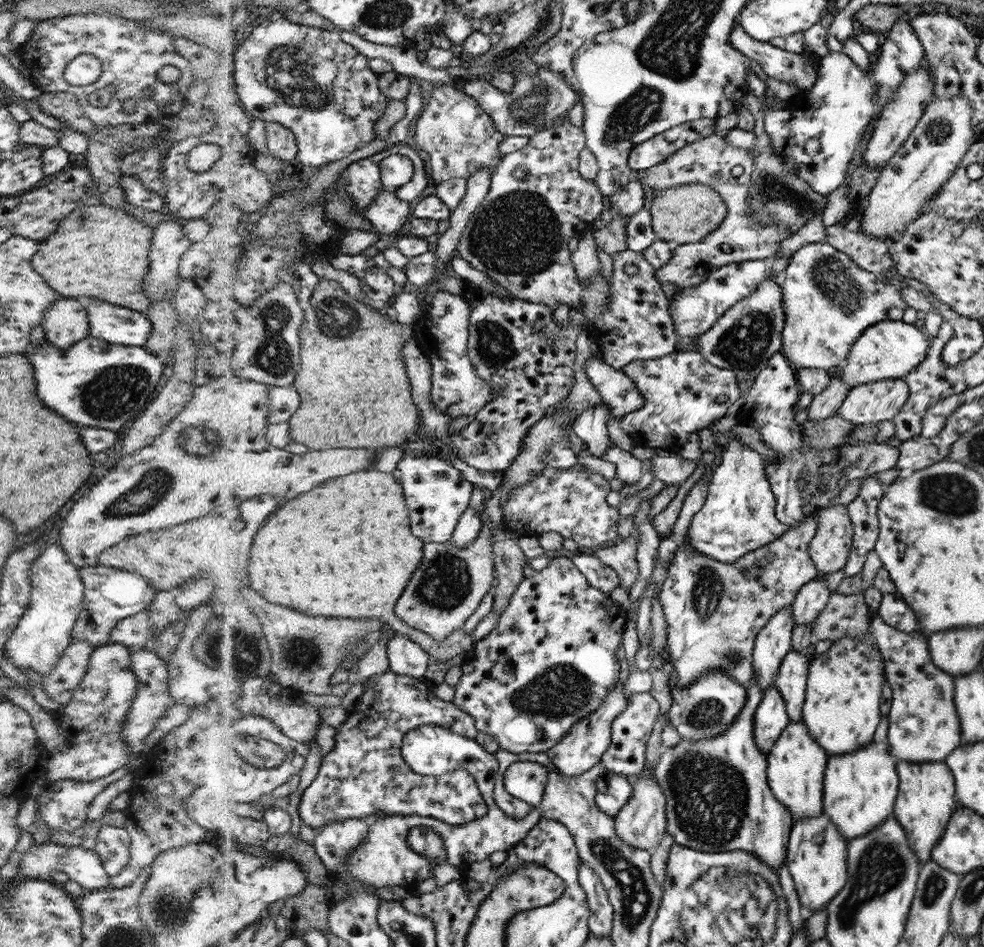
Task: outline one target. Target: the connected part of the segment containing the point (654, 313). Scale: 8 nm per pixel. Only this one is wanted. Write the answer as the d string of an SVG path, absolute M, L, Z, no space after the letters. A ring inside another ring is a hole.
M623 250L613 255L612 285L610 287L610 307L606 307L604 315L599 320L586 322L585 327L588 328L593 342L598 342L601 348L600 357L616 370L622 370L634 360L650 360L658 359L674 352L678 347L679 334L673 323L672 313L669 309L670 300L662 291L661 281L656 276L656 269L644 257L644 253L634 252L631 250ZM626 264L635 264L640 271L632 275L624 271Z

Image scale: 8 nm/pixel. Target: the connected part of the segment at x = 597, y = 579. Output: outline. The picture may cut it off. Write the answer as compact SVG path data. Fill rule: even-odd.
M582 550L581 554L576 555L573 560L578 570L586 576L586 580L594 588L602 592L612 592L619 586L617 573L590 552Z

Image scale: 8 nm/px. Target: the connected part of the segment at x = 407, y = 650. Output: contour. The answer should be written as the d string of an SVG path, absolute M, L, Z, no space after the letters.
M398 633L389 644L391 670L401 675L422 678L434 659L418 642Z

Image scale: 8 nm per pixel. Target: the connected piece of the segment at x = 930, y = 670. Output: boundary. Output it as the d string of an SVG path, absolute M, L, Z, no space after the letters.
M870 611L869 630L886 660L887 682L892 689L892 708L888 712L890 754L904 762L936 762L946 760L958 747L960 723L954 708L954 678L934 664L928 637L914 632L902 632Z

